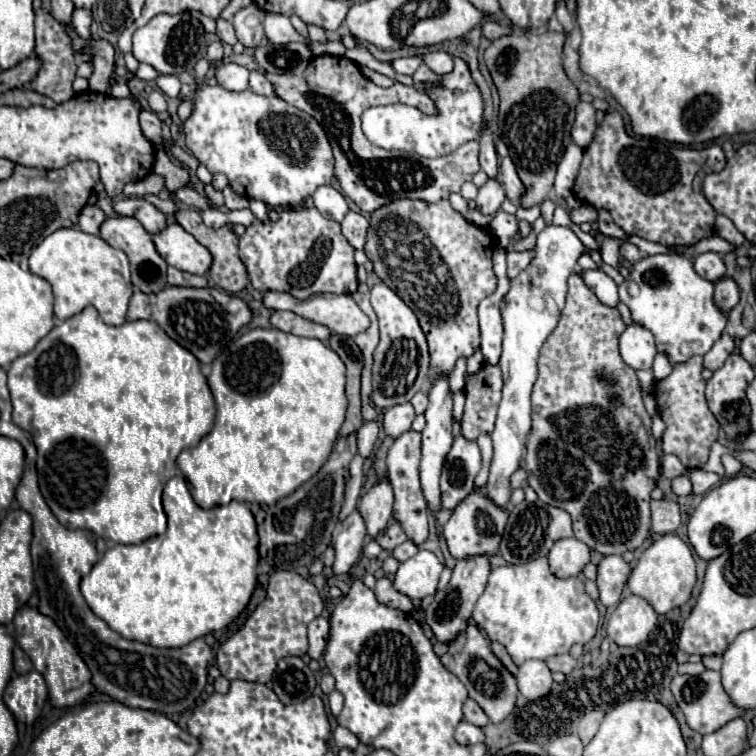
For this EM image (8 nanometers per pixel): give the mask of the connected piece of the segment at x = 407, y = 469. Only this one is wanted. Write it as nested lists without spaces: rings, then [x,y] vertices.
[[[408,430],[388,450],[388,478],[394,488],[394,518],[402,522],[408,538],[416,544],[422,544],[428,538],[428,514],[424,504],[424,494],[420,492],[420,432]]]

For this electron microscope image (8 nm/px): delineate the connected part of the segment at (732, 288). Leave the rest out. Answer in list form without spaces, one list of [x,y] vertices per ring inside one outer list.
[[[724,276],[724,278],[720,278],[720,280],[716,282],[714,302],[716,302],[716,306],[718,306],[720,310],[730,312],[730,310],[738,304],[738,298],[740,298],[740,288],[738,288],[738,284],[736,284],[732,278]]]

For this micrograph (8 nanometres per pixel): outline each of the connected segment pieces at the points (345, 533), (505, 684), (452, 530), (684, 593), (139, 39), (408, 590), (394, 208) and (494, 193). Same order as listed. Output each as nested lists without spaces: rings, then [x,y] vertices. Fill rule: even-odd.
[[[352,512],[342,524],[334,538],[336,548],[336,562],[332,566],[334,574],[348,574],[350,568],[358,562],[362,544],[366,538],[366,526],[358,512]]]
[[[468,622],[466,630],[460,632],[452,642],[448,652],[440,658],[442,664],[452,672],[458,674],[460,682],[468,688],[470,698],[488,714],[492,722],[502,722],[508,718],[516,704],[518,696],[518,686],[514,676],[502,666],[502,662],[492,654],[490,650],[490,640],[478,630],[474,622]]]
[[[484,486],[474,488],[472,494],[468,494],[452,512],[450,520],[444,524],[444,538],[448,544],[448,550],[454,558],[464,558],[472,554],[496,554],[498,544],[504,532],[504,526],[508,522],[508,510],[496,508],[488,496],[484,496]]]
[[[664,534],[650,548],[646,548],[628,578],[630,592],[648,600],[658,614],[666,614],[672,608],[686,604],[694,584],[696,584],[696,568],[692,552],[688,544],[682,542],[676,534]]]
[[[158,14],[146,26],[134,32],[134,48],[132,54],[138,62],[150,64],[158,70],[158,74],[180,74],[192,72],[196,62],[206,52],[206,38],[204,38],[202,24],[192,18],[190,14]]]
[[[420,550],[416,556],[400,564],[394,576],[394,586],[408,598],[422,600],[436,592],[442,568],[442,562],[430,550]]]
[[[400,198],[394,200],[392,204],[386,204],[378,210],[372,212],[370,218],[370,226],[368,226],[368,236],[366,236],[366,246],[364,252],[370,258],[370,262],[374,264],[374,272],[380,276],[380,280],[390,286],[418,316],[420,326],[428,338],[428,346],[430,346],[430,380],[436,378],[436,372],[452,372],[454,364],[460,356],[470,356],[478,346],[480,346],[480,332],[478,332],[478,302],[482,298],[486,298],[488,294],[492,294],[496,290],[496,276],[492,272],[492,252],[494,252],[494,236],[480,228],[474,226],[470,222],[464,220],[464,216],[460,216],[460,212],[456,212],[448,200],[440,200],[436,204],[428,204],[424,200],[408,200],[408,198]],[[440,236],[440,244],[436,246],[436,254],[432,250],[432,254],[428,252],[430,242],[438,242]],[[412,242],[418,242],[422,248],[418,252],[418,248],[412,248]]]
[[[488,178],[486,184],[478,192],[478,210],[482,214],[492,214],[492,212],[496,212],[500,208],[500,204],[504,200],[506,200],[504,186],[498,180]]]

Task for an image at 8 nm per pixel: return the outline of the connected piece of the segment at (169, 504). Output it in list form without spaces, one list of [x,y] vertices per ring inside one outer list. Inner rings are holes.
[[[174,476],[166,482],[162,506],[168,516],[168,530],[140,544],[112,546],[94,564],[92,572],[82,578],[80,590],[92,612],[120,636],[152,644],[156,648],[180,648],[196,638],[226,628],[246,608],[256,588],[257,524],[252,512],[242,502],[230,502],[208,510],[200,508],[192,500],[188,484],[182,476]]]

